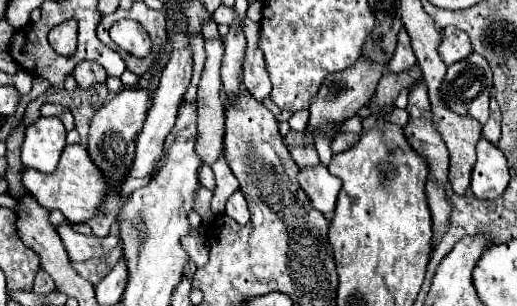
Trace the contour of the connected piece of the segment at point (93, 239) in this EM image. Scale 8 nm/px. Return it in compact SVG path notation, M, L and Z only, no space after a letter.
M69 223L59 225L57 229L67 253L71 261L89 261L89 259L99 259L101 255L107 255L117 243L119 239L113 235L107 237L97 237L97 235L81 235L75 233Z

